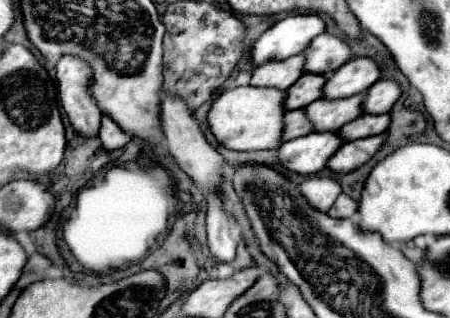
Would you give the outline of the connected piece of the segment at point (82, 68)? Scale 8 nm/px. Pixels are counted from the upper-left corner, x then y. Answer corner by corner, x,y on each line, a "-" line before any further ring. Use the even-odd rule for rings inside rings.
62,55
56,67
58,93
70,123
80,135
96,135
100,129
100,107
90,93
94,71
76,55

